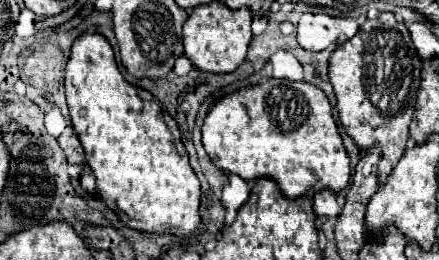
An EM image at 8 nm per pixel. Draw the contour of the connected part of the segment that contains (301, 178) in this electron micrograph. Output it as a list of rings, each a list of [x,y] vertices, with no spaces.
[[[270,78],[268,82],[264,84],[256,84],[256,86],[246,86],[246,88],[240,88],[232,94],[226,94],[222,98],[218,98],[206,118],[204,118],[204,124],[202,124],[202,144],[204,144],[204,150],[206,154],[212,158],[212,162],[220,168],[220,170],[226,170],[230,174],[238,174],[242,176],[244,180],[256,180],[260,176],[268,176],[268,178],[274,178],[278,184],[280,184],[280,190],[284,196],[288,198],[298,198],[298,196],[312,196],[316,194],[318,190],[332,190],[332,192],[340,192],[342,188],[346,188],[348,180],[350,180],[350,158],[346,154],[346,148],[342,144],[342,136],[338,132],[338,126],[334,122],[334,116],[332,116],[332,104],[328,100],[328,96],[314,84],[310,82],[290,82],[290,80],[280,80],[280,78]]]

